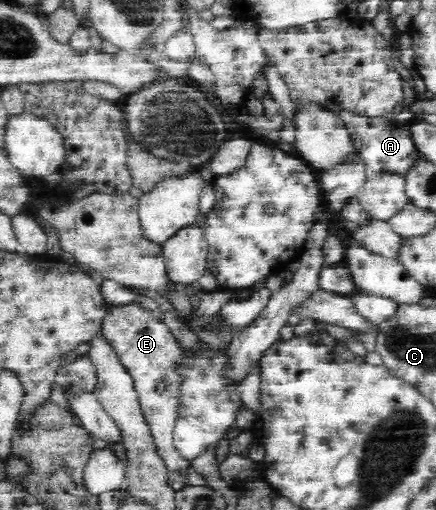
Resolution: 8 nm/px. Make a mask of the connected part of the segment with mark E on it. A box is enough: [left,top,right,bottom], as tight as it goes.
[98,302,193,487]

